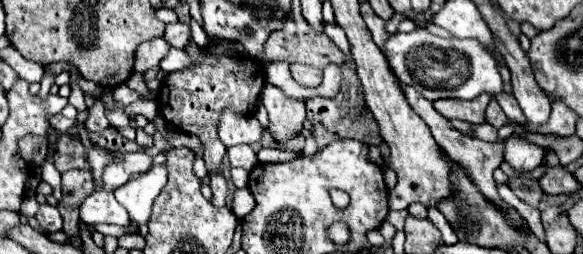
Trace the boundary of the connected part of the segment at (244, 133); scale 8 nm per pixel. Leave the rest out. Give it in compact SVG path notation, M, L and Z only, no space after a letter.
M226 109L222 113L218 135L220 135L220 141L226 147L240 145L240 143L248 143L250 145L250 143L260 139L260 133L262 133L262 125L258 123L256 117L236 115L230 109Z

